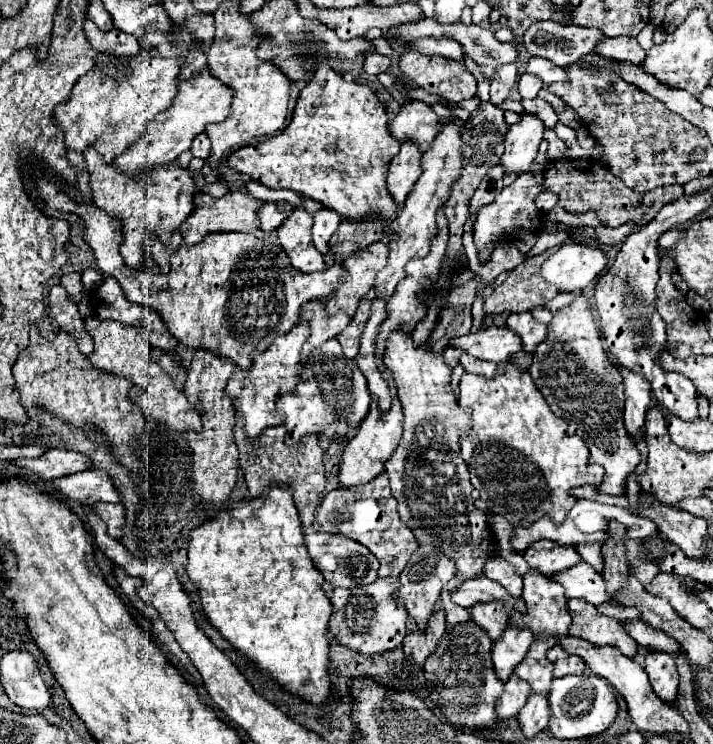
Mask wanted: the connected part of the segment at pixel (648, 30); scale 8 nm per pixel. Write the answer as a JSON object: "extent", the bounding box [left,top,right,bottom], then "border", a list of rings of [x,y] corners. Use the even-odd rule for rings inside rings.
{"extent":[637,25,655,51],"border":[[[647,25],[639,35],[637,35],[637,43],[645,49],[645,51],[649,51],[651,47],[653,47],[653,31],[655,31],[655,25]]]}

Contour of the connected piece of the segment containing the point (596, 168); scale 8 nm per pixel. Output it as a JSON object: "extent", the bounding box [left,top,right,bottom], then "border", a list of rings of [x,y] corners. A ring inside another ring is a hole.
{"extent":[543,159,683,227],"border":[[[575,159],[573,165],[575,167],[559,167],[559,161],[551,161],[543,175],[543,189],[555,193],[559,197],[557,205],[561,205],[565,211],[573,215],[583,215],[593,211],[599,217],[601,225],[607,227],[619,227],[627,221],[633,221],[637,225],[647,225],[649,219],[653,219],[659,213],[659,209],[669,205],[669,201],[677,201],[677,197],[683,195],[681,185],[659,187],[653,193],[641,195],[633,189],[627,189],[621,183],[621,179],[613,177],[613,173],[609,173],[609,169],[605,169],[597,159]]]}

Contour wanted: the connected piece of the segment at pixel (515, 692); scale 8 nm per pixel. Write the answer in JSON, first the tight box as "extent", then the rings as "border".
{"extent":[497,675,531,719],"border":[[[513,675],[507,683],[505,683],[505,691],[503,691],[503,697],[497,701],[497,717],[499,719],[511,719],[515,717],[523,705],[527,703],[531,695],[531,689],[529,689],[529,683],[519,679],[517,675]]]}

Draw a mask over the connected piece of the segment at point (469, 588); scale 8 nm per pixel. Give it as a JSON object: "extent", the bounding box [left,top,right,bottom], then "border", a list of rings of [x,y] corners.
{"extent":[453,577,509,607],"border":[[[477,577],[477,579],[469,579],[465,583],[461,583],[455,593],[453,593],[453,601],[461,607],[471,607],[475,603],[489,603],[489,601],[501,601],[509,597],[509,591],[497,583],[491,581],[487,577]]]}

